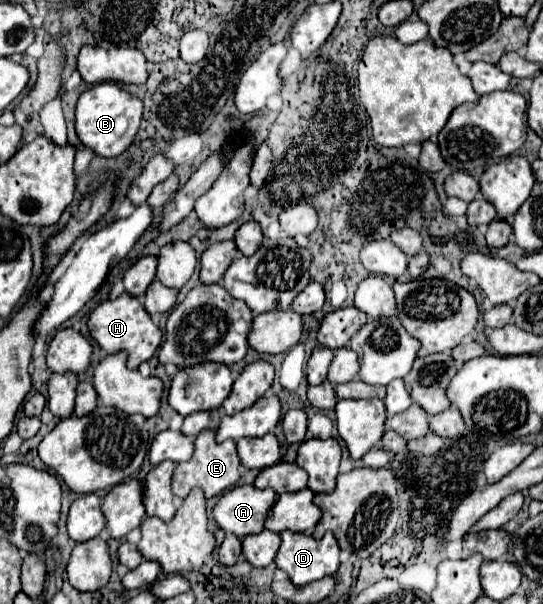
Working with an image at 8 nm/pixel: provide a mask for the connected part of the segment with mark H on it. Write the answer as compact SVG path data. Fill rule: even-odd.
M123 292L115 300L107 300L107 302L99 304L91 312L91 316L87 320L87 328L89 328L91 336L99 342L99 346L107 354L127 350L129 352L129 360L127 360L129 368L137 368L141 362L147 362L155 354L155 350L159 348L161 338L163 338L161 330L151 322L151 316L143 308L139 298L135 298L135 296L127 294L127 292Z

